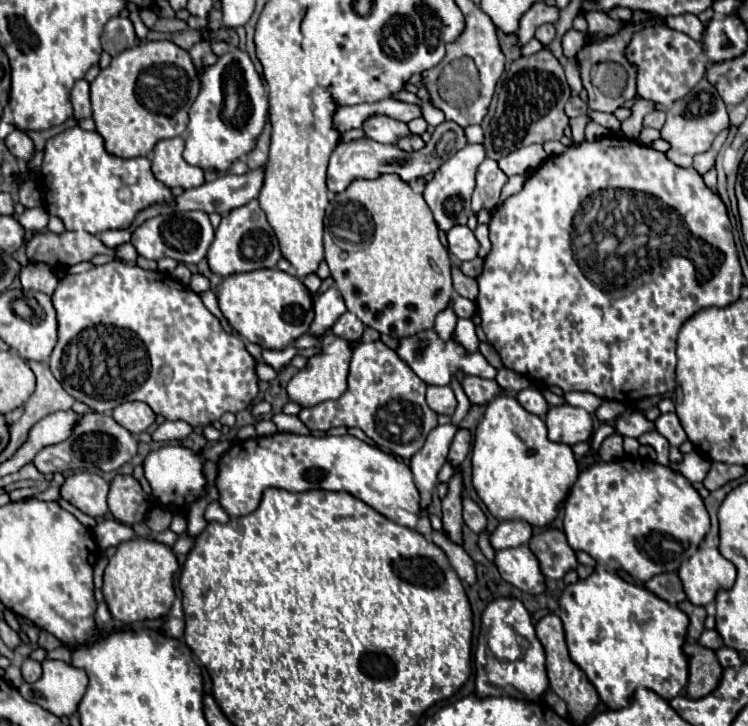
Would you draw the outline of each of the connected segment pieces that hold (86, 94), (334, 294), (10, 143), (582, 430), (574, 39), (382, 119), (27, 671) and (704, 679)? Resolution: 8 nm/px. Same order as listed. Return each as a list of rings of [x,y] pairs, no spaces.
[[[78,80],[74,84],[74,88],[70,90],[70,100],[72,100],[72,106],[74,106],[76,122],[92,116],[92,110],[90,110],[90,84],[86,80]]]
[[[328,288],[324,294],[320,294],[314,302],[314,320],[310,326],[310,334],[314,338],[322,338],[334,322],[346,312],[346,304],[336,288]]]
[[[14,128],[14,130],[4,138],[4,142],[6,142],[8,150],[10,150],[16,158],[20,158],[20,160],[24,160],[24,162],[28,162],[28,160],[34,156],[34,144],[32,144],[32,140],[28,138],[28,134],[22,132],[22,130],[16,130],[16,128]]]
[[[570,404],[550,406],[546,414],[546,428],[552,442],[574,446],[592,436],[592,416],[586,410],[574,408]]]
[[[568,30],[562,38],[562,48],[564,48],[564,56],[566,58],[574,58],[576,52],[588,42],[588,36],[584,32],[578,30]]]
[[[372,116],[362,126],[366,130],[366,136],[382,142],[382,144],[396,144],[400,138],[412,134],[404,122],[398,122],[388,116]]]
[[[26,658],[20,670],[22,670],[22,678],[24,678],[26,682],[36,682],[36,680],[40,678],[40,674],[42,674],[40,662],[36,662],[36,660],[32,660],[32,658]]]
[[[686,642],[682,650],[688,658],[686,694],[690,698],[702,698],[710,694],[718,686],[720,676],[722,676],[722,666],[714,650],[708,650],[700,646],[698,642]]]

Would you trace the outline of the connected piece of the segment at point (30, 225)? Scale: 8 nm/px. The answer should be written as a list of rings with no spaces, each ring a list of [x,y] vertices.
[[[32,208],[24,210],[20,216],[16,216],[16,220],[24,226],[26,232],[40,232],[48,224],[48,212],[44,208]]]

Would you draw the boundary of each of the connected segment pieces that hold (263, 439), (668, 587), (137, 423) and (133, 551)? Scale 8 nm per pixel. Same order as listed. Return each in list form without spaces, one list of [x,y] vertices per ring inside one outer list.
[[[276,432],[272,436],[256,436],[236,442],[218,460],[216,488],[220,494],[218,502],[230,518],[254,512],[266,488],[282,488],[288,492],[348,492],[388,520],[398,520],[398,510],[420,512],[420,494],[412,482],[410,468],[350,434],[314,438]]]
[[[676,572],[658,574],[652,580],[648,580],[644,586],[648,590],[652,590],[652,594],[656,594],[658,598],[662,598],[664,602],[668,602],[672,606],[676,606],[678,602],[682,602],[686,598],[686,594],[682,590],[682,582],[680,582]]]
[[[124,402],[114,408],[112,418],[132,434],[140,434],[156,420],[156,414],[144,402]]]
[[[128,540],[118,544],[116,554],[108,560],[104,570],[102,594],[114,620],[124,624],[134,624],[150,618],[160,618],[168,614],[174,602],[174,572],[178,562],[174,552],[154,540]]]

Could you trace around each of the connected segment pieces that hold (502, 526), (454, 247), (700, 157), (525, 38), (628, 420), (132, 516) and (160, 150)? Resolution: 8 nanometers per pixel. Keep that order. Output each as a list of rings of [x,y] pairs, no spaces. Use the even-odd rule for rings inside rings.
[[[506,520],[506,522],[500,522],[498,528],[490,534],[490,546],[494,550],[522,546],[530,542],[530,536],[532,536],[530,524],[518,522],[518,520]]]
[[[454,226],[450,232],[448,232],[448,246],[450,246],[450,252],[460,260],[474,260],[476,254],[478,254],[478,240],[474,236],[474,232],[468,228],[468,226]]]
[[[728,130],[720,132],[720,134],[716,136],[716,140],[714,140],[714,144],[712,144],[710,150],[706,150],[704,154],[696,154],[696,156],[694,156],[694,170],[696,170],[698,174],[706,174],[708,170],[714,168],[714,158],[716,158],[720,146],[724,144],[726,136],[728,136]]]
[[[536,2],[524,18],[520,18],[520,30],[516,30],[518,46],[524,46],[534,38],[534,30],[546,22],[556,22],[558,20],[558,8],[556,6],[546,6],[544,2]]]
[[[632,412],[632,414],[622,414],[616,420],[616,430],[622,436],[632,436],[638,438],[644,432],[652,432],[654,430],[654,422],[648,420],[642,412]]]
[[[118,474],[110,482],[108,506],[116,520],[124,524],[142,522],[152,500],[132,474]]]
[[[168,138],[160,140],[152,152],[152,172],[154,176],[170,188],[196,188],[204,184],[204,170],[184,162],[184,140]]]

